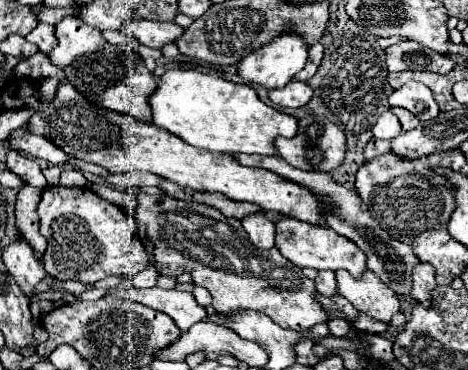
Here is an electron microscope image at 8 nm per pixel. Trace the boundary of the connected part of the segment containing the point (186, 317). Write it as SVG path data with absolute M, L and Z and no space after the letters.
M128 289L128 291L112 291L108 297L124 297L136 303L142 303L146 307L152 307L156 311L162 311L174 319L174 323L180 327L180 331L188 331L194 323L206 321L208 313L202 305L196 303L194 295L190 291L176 291L176 289Z

